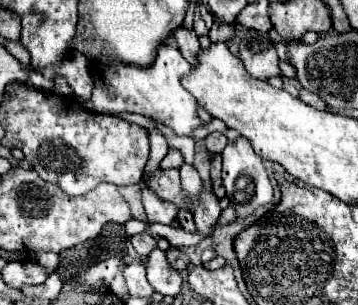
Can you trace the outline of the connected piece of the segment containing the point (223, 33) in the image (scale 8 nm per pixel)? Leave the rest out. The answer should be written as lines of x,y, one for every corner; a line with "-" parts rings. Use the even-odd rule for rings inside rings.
214,19
214,25
212,25
212,29
210,29
210,33
208,33
208,37
210,37
210,41
228,41
228,39
232,39
234,37
234,25
228,25
228,23
222,23
220,19

